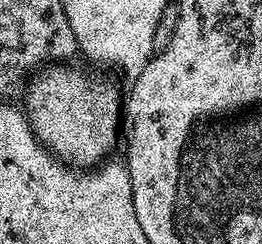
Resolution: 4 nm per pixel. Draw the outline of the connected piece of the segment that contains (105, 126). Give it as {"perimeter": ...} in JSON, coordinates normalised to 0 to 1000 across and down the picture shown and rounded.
{"perimeter":[[[202,266],[191,275],[172,275],[153,287],[107,336],[103,361],[92,369],[88,393],[95,389],[95,430],[88,426],[88,459],[99,480],[111,484],[111,516],[118,537],[149,570],[149,586],[168,594],[221,660],[244,660],[252,676],[271,676],[282,684],[366,684],[385,672],[389,660],[405,656],[408,635],[431,607],[450,607],[454,594],[454,545],[447,561],[447,525],[466,525],[469,512],[469,381],[447,369],[447,348],[431,332],[382,332],[370,316],[336,316],[332,303],[317,299],[302,283],[263,283],[256,266]]]}

